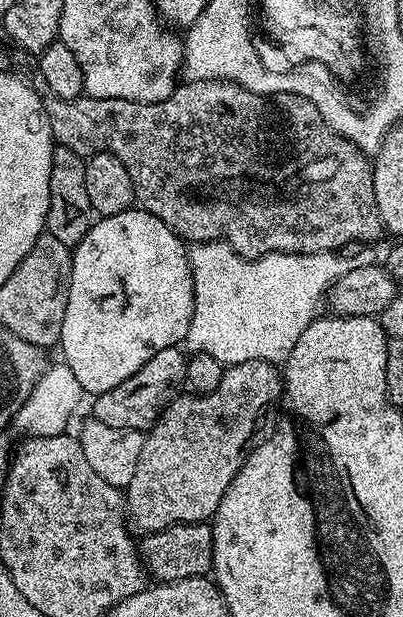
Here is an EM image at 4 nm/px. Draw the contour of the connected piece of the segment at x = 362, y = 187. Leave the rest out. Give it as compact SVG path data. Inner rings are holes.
M205 79L204 81L183 82L175 87L172 94L164 97L164 101L133 103L123 99L92 99L89 97L56 99L50 97L45 100L45 104L46 116L50 119L50 131L54 134L57 146L72 149L72 153L83 157L105 151L112 153L112 157L120 157L124 169L128 169L128 177L132 177L137 206L143 211L160 217L160 221L167 223L187 244L225 241L240 257L259 259L277 251L289 255L317 255L319 251L334 253L342 249L345 243L366 243L369 239L378 239L384 235L380 213L376 209L376 193L372 189L374 168L367 152L361 151L355 143L345 139L343 135L335 133L320 117L320 109L316 109L316 105L312 105L312 101L299 95L289 95L283 91L279 95L258 95L256 92L242 87L239 83L231 83L228 79ZM246 178L255 179L258 183L267 183L270 187L286 187L290 196L286 200L262 199L259 203L254 199L206 199L203 203L197 203L196 200L186 196L189 191L194 191L197 187L206 187L209 183L222 183L225 179Z

